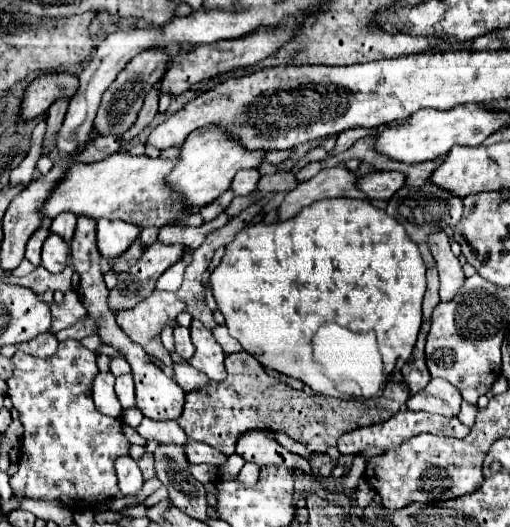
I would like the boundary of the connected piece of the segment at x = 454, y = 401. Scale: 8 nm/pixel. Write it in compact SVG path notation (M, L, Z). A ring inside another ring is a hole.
M431 379L429 385L407 401L411 411L439 413L445 417L457 417L461 407L461 393L445 379Z

